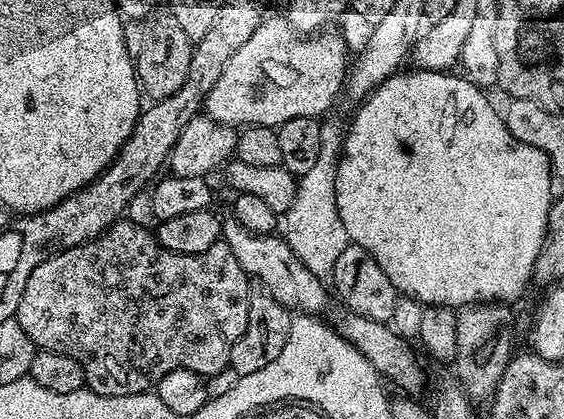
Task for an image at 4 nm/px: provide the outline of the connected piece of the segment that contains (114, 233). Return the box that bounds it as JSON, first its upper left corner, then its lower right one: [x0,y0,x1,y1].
[17,219,252,397]

